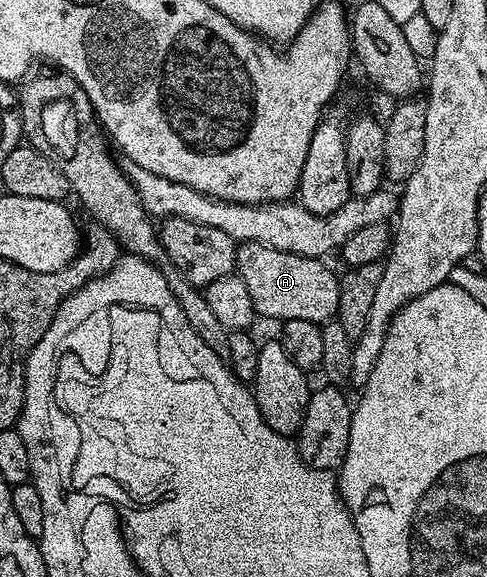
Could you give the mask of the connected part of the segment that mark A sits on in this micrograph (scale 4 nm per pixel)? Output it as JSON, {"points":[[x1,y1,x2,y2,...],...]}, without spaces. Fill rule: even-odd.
{"points":[[246,242,236,249,234,272,246,282,250,302,254,302,261,317,269,316,277,322,308,319,323,326,335,317,340,297,337,273,332,273,324,263,323,259,314,256,274,250,274,246,262,246,262,242]]}

